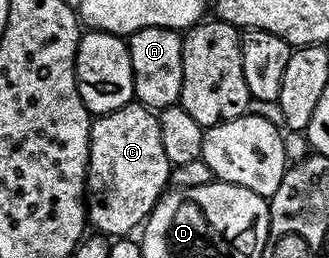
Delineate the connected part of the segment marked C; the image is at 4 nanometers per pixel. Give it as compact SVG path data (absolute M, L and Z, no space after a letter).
M135 101L127 103L122 109L114 109L110 113L93 118L90 129L90 155L88 157L88 185L86 188L86 219L92 223L97 232L105 237L128 237L133 234L132 230L139 228L148 214L152 212L160 196L164 194L170 183L170 164L166 157L166 149L162 149L162 133L160 132L160 120L157 112L150 107L143 107Z

